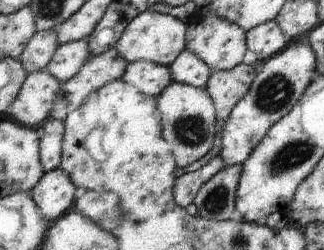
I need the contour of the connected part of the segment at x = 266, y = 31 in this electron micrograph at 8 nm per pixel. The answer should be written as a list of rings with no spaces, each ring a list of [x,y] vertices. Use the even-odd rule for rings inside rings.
[[[275,20],[246,31],[246,48],[257,54],[259,64],[281,52],[290,42]]]

